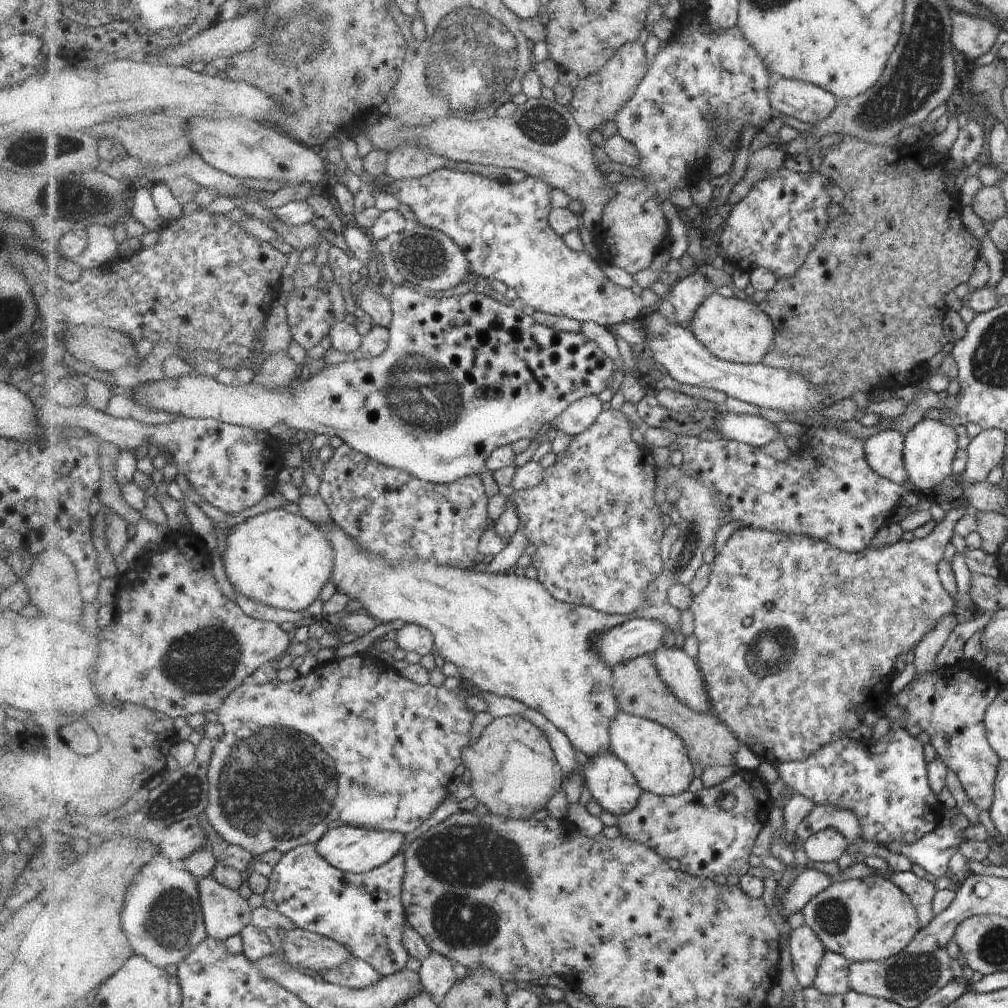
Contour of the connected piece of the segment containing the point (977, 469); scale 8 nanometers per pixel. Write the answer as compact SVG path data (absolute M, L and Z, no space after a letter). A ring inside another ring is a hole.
M981 429L964 449L966 463L959 475L963 485L986 480L987 473L1002 462L1005 433L997 429Z

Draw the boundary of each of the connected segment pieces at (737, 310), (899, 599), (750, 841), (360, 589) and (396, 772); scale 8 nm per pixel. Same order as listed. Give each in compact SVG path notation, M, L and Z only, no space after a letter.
M711 293L687 327L717 358L742 365L763 362L776 338L776 326L760 304Z
M959 501L953 508L947 508L945 510L944 517L937 521L935 526L930 530L930 533L922 539L913 538L909 541L901 540L878 549L876 547L873 549L863 549L858 553L846 553L845 551L837 550L837 547L834 547L827 541L812 539L805 535L786 535L763 529L755 530L743 528L733 532L721 552L715 556L713 562L710 564L711 572L708 585L701 593L694 596L694 602L690 607L695 624L693 634L699 642L698 655L695 659L697 660L698 665L701 666L701 674L704 674L705 684L709 689L709 698L711 700L713 711L730 728L732 733L740 740L740 742L747 746L759 759L767 761L774 766L788 763L792 760L799 761L799 758L803 758L802 760L805 760L806 758L811 757L813 753L816 753L817 750L823 749L825 745L832 744L832 742L836 741L838 738L843 738L843 736L845 736L845 732L847 732L847 730L849 730L855 722L859 722L859 716L857 716L855 712L869 712L869 710L875 711L883 709L886 706L889 696L891 696L891 694L887 694L887 684L889 684L889 680L895 676L894 674L891 674L891 664L895 662L897 654L901 654L901 652L905 654L907 651L903 650L906 648L913 650L911 647L915 646L921 640L921 637L933 628L933 625L936 625L939 618L949 613L953 614L953 610L955 608L954 602L939 582L937 576L937 563L943 559L943 547L947 544L947 542L949 542L949 539L954 532L954 524L956 523L956 520L965 513L964 506L964 503Z
M736 770L722 783L708 789L703 788L696 793L687 791L680 795L664 797L644 791L636 808L618 816L615 826L620 834L652 847L666 859L675 858L680 863L679 870L693 876L712 879L736 874L741 877L749 872L749 856L759 833L769 824L769 814L773 806L774 800L767 783L757 776L755 770Z
M315 523L330 543L332 543L336 554L336 566L333 569L333 574L330 582L336 586L337 593L343 593L350 596L353 600L358 600L361 604L361 610L368 612L372 617L375 617L379 622L393 622L393 620L402 620L405 624L421 625L428 628L435 638L436 654L441 661L449 661L458 668L460 676L469 680L479 690L485 693L493 693L502 697L509 697L522 703L528 704L532 709L544 714L555 726L562 730L573 743L576 750L580 750L587 757L596 757L599 753L608 753L611 751L611 734L609 727L611 722L615 720L620 713L620 702L617 700L616 694L613 692L614 674L612 668L604 662L600 657L596 647L592 643L592 638L599 633L608 633L616 626L627 622L635 617L635 615L610 615L596 608L587 605L574 605L563 602L561 599L556 599L545 588L542 582L536 579L529 579L527 576L517 576L513 572L507 573L482 573L473 569L460 569L457 567L443 566L437 561L426 561L425 559L415 557L412 561L397 561L395 564L386 561L381 555L370 553L362 549L358 542L351 538L337 523Z
M371 653L355 654L330 664L318 664L306 675L298 675L294 681L287 683L275 679L262 685L257 682L242 684L229 694L217 712L217 721L222 725L224 733L222 738L213 744L208 770L209 806L205 813L213 828L229 844L248 850L255 858L271 851L281 851L285 854L303 845L315 845L329 830L345 825L413 834L433 816L433 812L439 808L444 798L450 795L447 788L454 778L457 766L467 763L471 742L469 734L477 716L475 711L469 710L467 706L467 695L467 691L460 686L450 691L430 683L420 685L413 682L393 669L391 664Z

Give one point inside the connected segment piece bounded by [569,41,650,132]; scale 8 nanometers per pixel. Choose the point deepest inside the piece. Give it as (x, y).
(598, 98)

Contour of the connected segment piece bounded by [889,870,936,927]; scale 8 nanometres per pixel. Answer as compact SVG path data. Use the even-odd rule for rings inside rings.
M912 870L893 871L889 875L889 880L908 896L911 906L916 910L920 926L924 927L933 917L930 910L931 898L936 891L933 885L923 879L921 875L913 873Z

